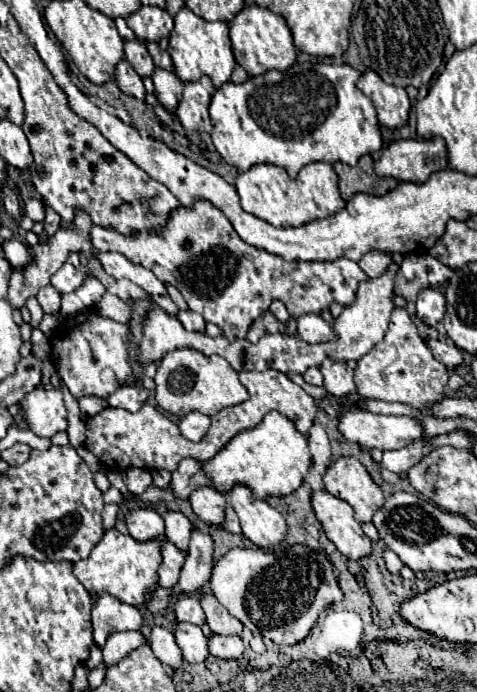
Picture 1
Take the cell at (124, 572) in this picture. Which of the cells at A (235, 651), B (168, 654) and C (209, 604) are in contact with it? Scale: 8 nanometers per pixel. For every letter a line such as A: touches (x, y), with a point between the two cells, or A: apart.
A: apart
B: apart
C: apart

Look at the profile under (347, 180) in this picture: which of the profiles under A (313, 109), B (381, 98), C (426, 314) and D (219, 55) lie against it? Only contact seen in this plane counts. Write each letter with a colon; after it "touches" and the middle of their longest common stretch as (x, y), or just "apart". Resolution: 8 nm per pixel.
A: touches (354, 164)
B: apart
C: apart
D: apart

